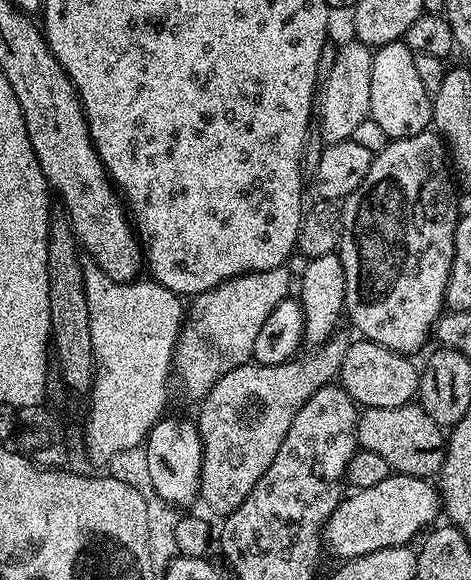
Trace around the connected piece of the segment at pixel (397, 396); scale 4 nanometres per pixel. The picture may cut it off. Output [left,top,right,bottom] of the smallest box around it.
[337,340,419,408]

